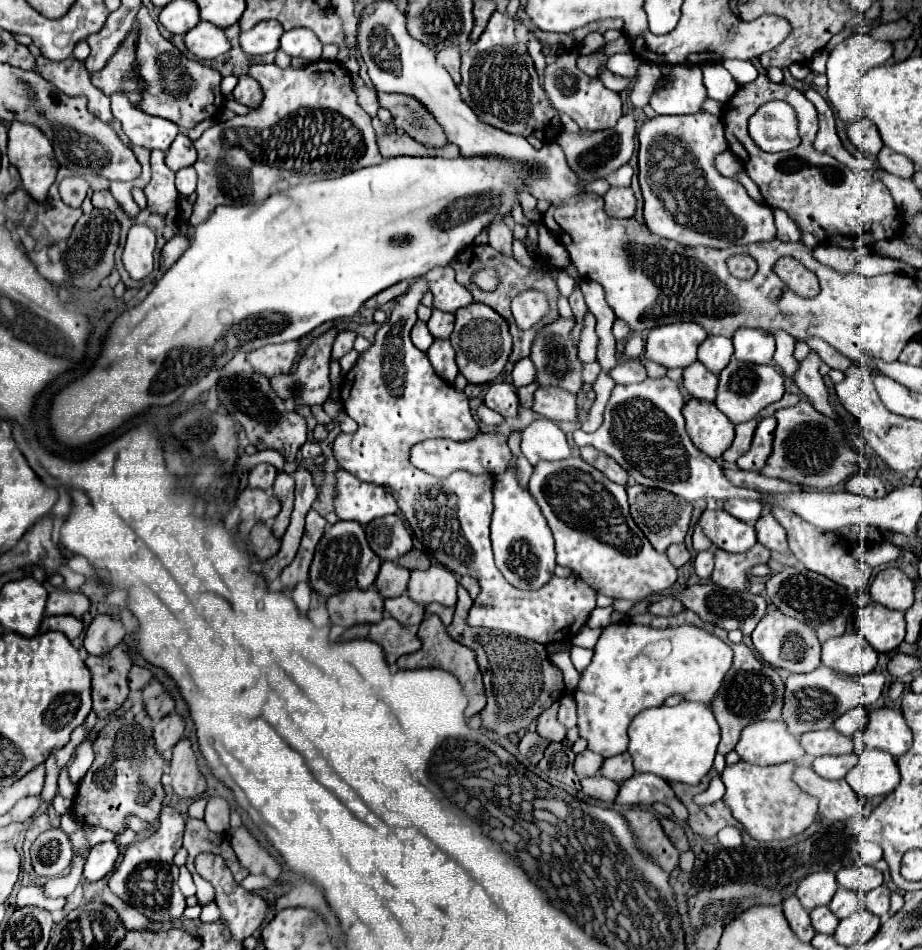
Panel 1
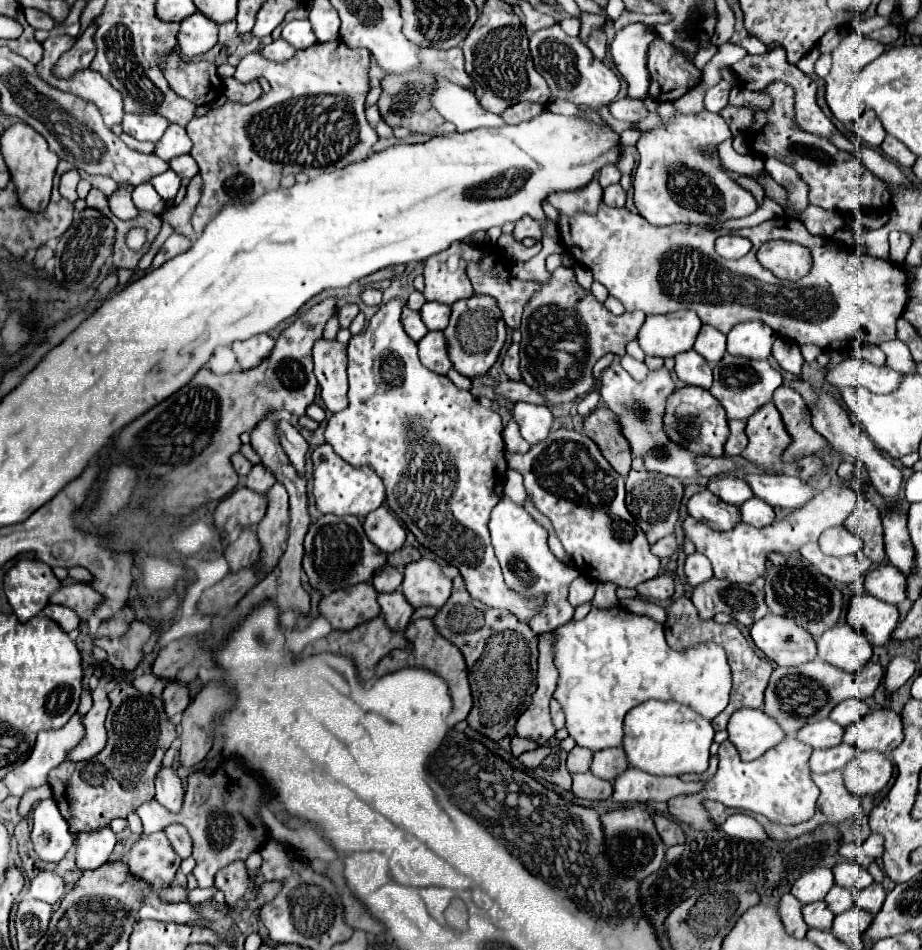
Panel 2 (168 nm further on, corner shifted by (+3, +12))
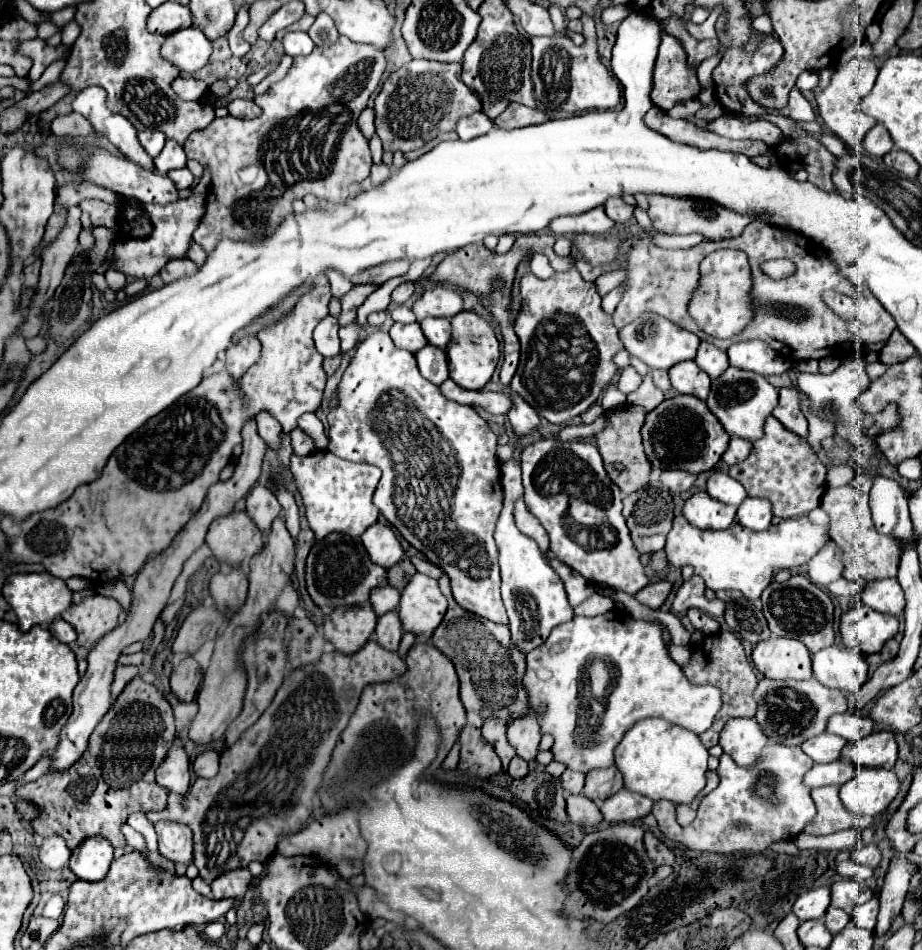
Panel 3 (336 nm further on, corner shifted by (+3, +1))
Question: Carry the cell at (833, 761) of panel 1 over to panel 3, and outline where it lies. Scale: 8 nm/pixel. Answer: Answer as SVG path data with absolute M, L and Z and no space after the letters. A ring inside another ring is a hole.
M836 761L836 763L828 763L828 765L814 765L806 777L804 783L814 789L814 787L826 787L826 785L842 785L848 779L852 779L856 775L856 767L852 767L850 763L844 761Z

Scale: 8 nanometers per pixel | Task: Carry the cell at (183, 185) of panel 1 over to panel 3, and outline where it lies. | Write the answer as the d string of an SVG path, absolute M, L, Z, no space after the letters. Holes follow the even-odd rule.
M188 167L168 171L168 177L174 181L174 185L176 185L178 189L188 189L188 187L194 183L194 175L190 173L190 169L188 169Z

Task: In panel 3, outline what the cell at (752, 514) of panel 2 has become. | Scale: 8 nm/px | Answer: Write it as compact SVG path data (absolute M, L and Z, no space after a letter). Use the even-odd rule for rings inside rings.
M748 497L744 499L744 503L738 507L736 519L742 527L752 529L752 531L764 531L770 527L772 521L772 511L770 511L770 503L766 499L756 499L756 497Z

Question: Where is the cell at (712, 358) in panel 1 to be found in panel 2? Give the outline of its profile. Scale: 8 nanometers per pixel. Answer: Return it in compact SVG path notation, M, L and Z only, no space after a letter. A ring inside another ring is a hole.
M702 326L700 334L696 338L694 350L700 356L704 356L710 364L716 364L726 354L726 336L712 326Z

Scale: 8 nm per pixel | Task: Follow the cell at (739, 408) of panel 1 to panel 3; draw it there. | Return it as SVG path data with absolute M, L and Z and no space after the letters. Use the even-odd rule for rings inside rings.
M728 367L718 379L712 381L712 391L706 399L708 409L718 417L724 429L730 435L736 435L748 441L760 439L764 419L772 413L776 403L778 403L778 389L774 389L766 377L752 371L736 369L736 367Z

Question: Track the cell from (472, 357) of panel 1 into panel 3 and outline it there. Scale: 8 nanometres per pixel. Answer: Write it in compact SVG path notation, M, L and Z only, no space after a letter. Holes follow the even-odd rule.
M460 311L452 317L452 339L446 347L446 355L452 381L464 389L482 389L490 381L500 359L500 343L496 339L494 327L472 311Z

